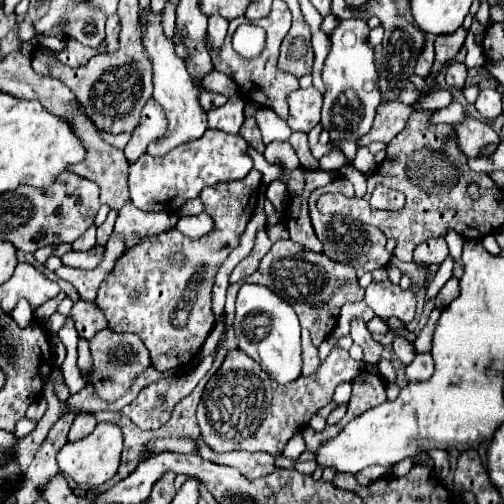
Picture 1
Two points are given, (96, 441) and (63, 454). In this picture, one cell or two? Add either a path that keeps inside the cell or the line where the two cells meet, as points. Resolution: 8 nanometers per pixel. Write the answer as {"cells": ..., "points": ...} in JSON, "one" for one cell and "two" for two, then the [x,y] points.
{"cells":"one","points":[[80,447]]}

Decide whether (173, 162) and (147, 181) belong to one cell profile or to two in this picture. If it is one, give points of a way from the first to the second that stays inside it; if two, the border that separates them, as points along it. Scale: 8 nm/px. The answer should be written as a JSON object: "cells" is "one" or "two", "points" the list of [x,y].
{"cells":"one","points":[[162,177]]}

